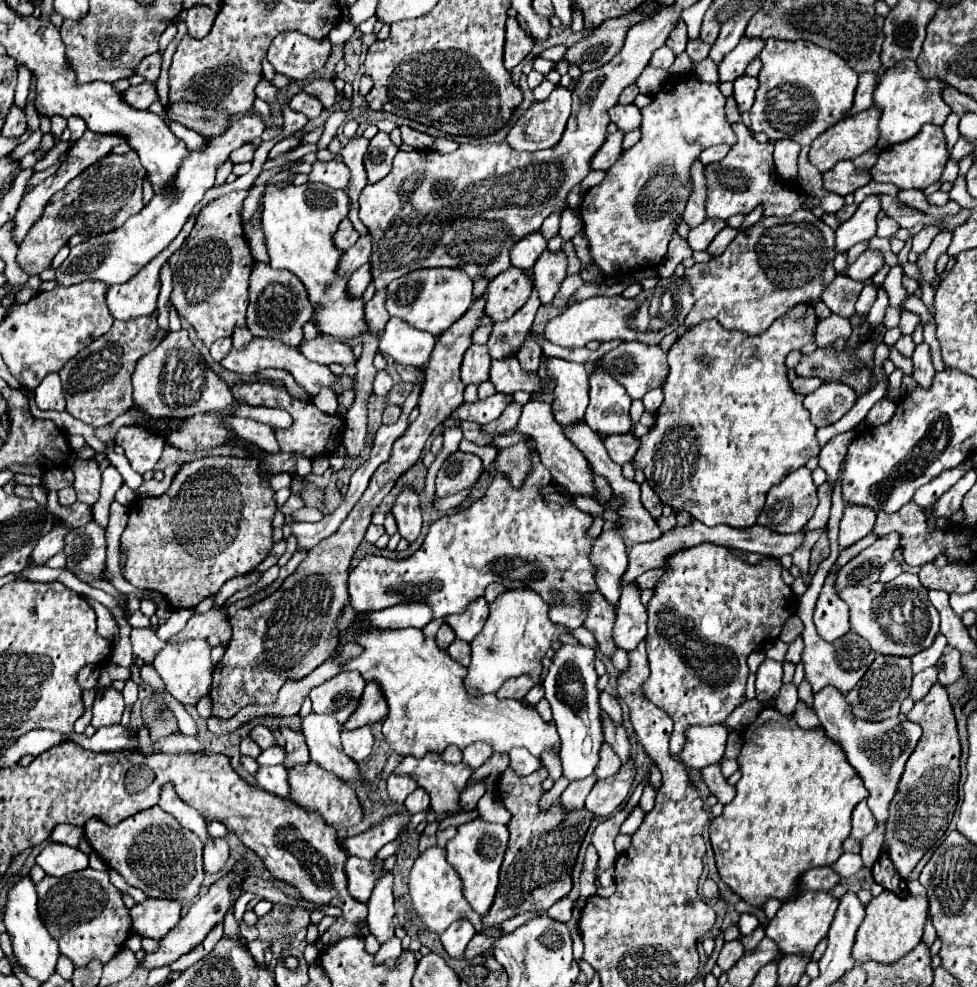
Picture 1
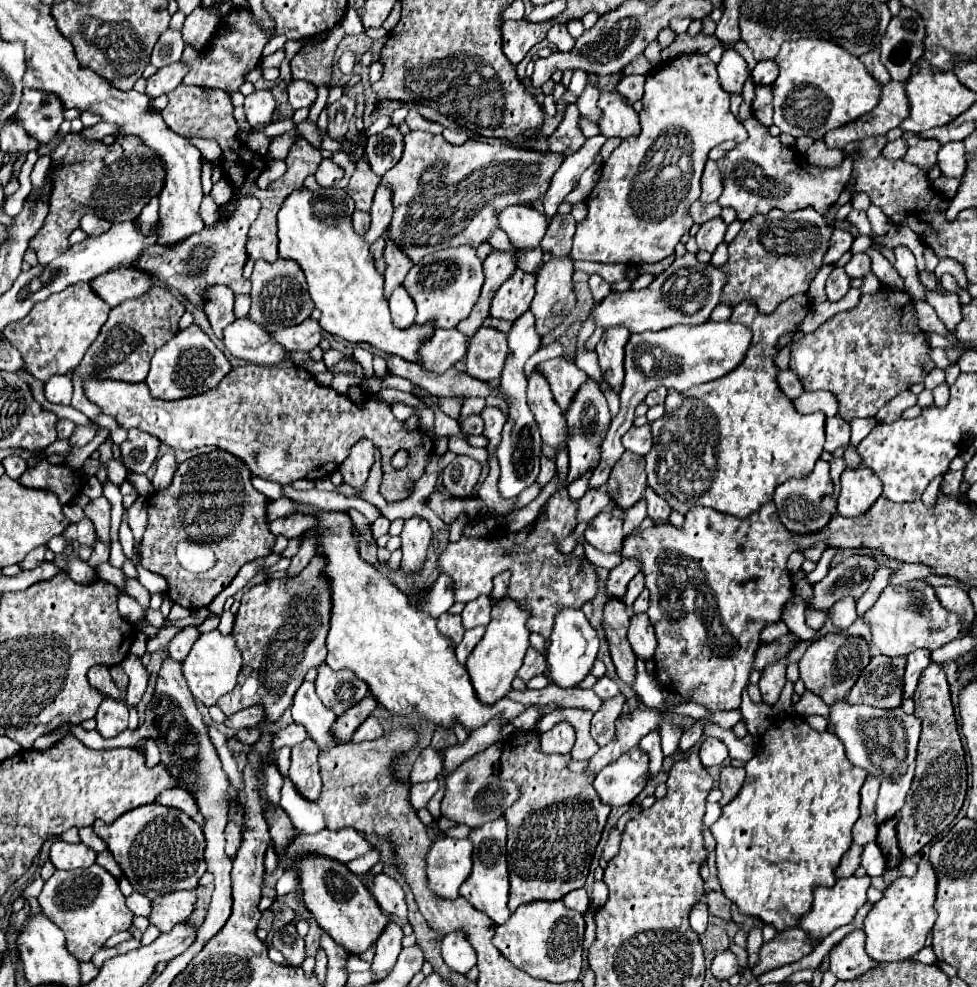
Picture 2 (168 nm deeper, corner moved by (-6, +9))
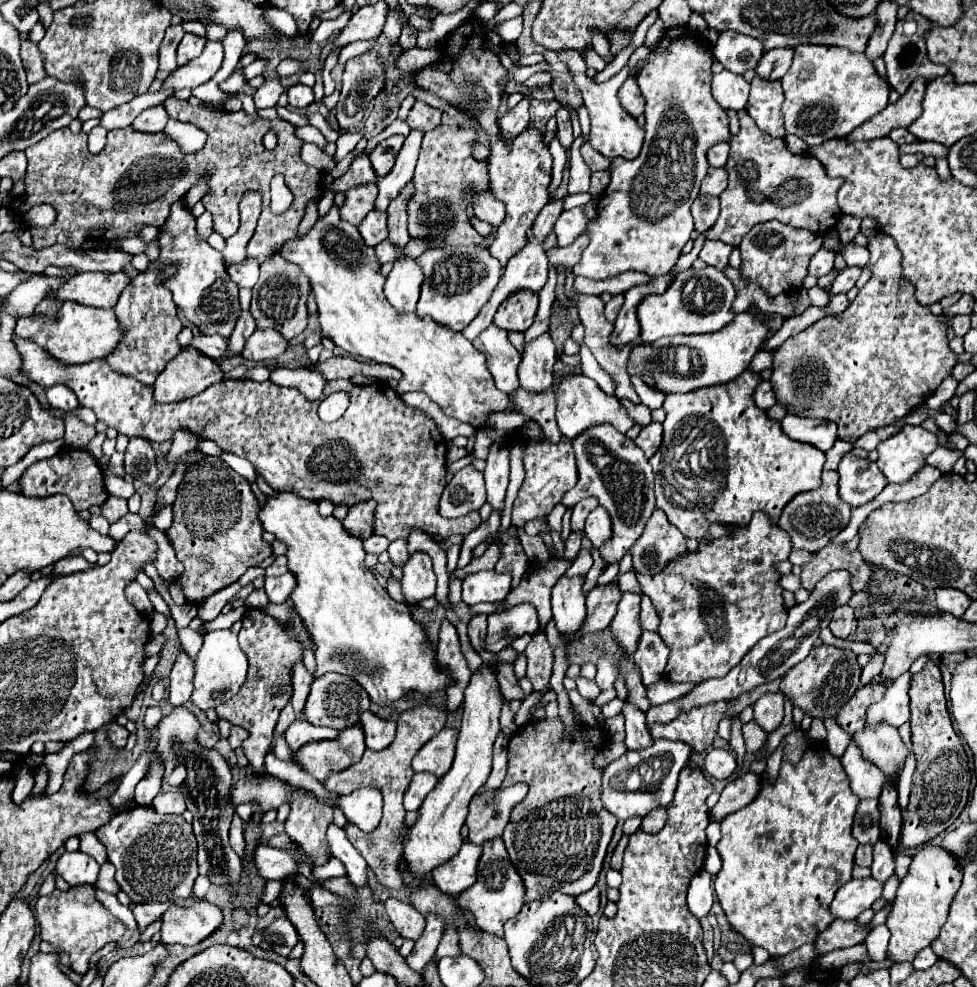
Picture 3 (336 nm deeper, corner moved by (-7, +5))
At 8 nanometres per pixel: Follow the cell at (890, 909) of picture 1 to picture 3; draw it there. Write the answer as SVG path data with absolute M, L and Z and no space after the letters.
M923 846L909 866L909 874L901 880L901 886L897 890L897 898L893 904L893 910L887 918L887 928L891 930L889 950L887 958L893 962L913 962L915 954L927 946L939 936L949 906L953 902L955 892L959 890L961 882L961 866L953 858L953 854L941 846Z

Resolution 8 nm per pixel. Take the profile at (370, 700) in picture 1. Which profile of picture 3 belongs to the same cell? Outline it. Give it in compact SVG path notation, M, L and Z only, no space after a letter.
M351 726L341 732L341 738L329 742L309 742L293 754L295 764L311 774L321 784L331 772L341 772L361 760L365 752L365 742L361 726Z

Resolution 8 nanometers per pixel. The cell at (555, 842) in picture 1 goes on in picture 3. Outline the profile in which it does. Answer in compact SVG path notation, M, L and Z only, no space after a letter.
M571 706L577 728L571 736L565 736L565 724L561 718L537 720L521 726L517 734L509 740L509 768L501 788L525 782L529 792L521 804L511 810L509 826L505 828L503 840L511 862L521 874L527 888L527 902L543 896L545 892L559 890L567 896L579 896L597 884L607 846L611 842L617 818L609 814L601 804L601 768L595 768L593 758L601 750L601 740L607 740L603 726L587 726L577 710Z

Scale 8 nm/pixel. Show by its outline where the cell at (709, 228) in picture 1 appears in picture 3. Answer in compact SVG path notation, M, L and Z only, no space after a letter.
M705 242L703 250L699 252L699 258L717 268L717 270L725 270L729 266L729 254L733 252L733 246L723 244L723 242Z

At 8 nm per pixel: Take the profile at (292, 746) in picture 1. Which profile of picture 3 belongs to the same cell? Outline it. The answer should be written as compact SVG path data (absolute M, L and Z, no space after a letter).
M293 802L291 814L285 822L285 832L291 842L313 862L313 866L323 866L331 858L327 842L329 824L333 824L333 810L329 810L329 806Z

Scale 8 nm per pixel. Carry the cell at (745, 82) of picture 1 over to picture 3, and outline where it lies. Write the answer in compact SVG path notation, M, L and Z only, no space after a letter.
M773 48L763 54L757 74L769 80L779 80L793 62L793 48Z

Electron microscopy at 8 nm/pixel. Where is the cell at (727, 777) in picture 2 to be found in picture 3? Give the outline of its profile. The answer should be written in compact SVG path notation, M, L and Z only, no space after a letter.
M747 772L747 774L741 774L737 780L731 780L725 786L725 790L721 792L717 806L713 808L715 820L719 820L727 814L733 814L733 812L745 808L747 804L751 804L755 800L755 796L759 794L759 790L761 790L761 776L759 774Z

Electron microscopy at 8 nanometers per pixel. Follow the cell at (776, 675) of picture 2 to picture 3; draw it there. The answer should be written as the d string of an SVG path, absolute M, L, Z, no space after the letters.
M781 692L761 696L753 706L753 720L767 734L771 734L773 730L777 730L777 726L783 720L783 704L785 704L785 698L783 698Z

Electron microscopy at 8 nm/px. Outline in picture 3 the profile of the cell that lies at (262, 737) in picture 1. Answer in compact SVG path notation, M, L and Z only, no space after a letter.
M295 720L287 732L287 744L289 748L295 752L299 750L303 744L307 742L315 742L315 740L335 740L339 736L339 730L333 730L333 728L321 728L321 726L313 726L309 722L303 722L303 720Z

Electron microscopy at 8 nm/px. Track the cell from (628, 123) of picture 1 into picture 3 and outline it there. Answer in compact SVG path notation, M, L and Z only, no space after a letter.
M563 50L563 52L559 54L559 58L561 58L561 62L571 70L573 80L575 80L575 84L579 86L579 90L581 90L581 94L583 94L583 104L585 104L585 108L587 108L587 112L589 112L589 118L591 118L591 140L589 140L589 144L591 144L597 152L601 152L603 156L607 156L607 158L611 158L611 160L613 160L613 158L627 158L627 160L637 158L639 152L641 152L641 146L643 146L645 130L635 122L635 118L633 118L631 114L627 114L627 112L621 108L619 100L617 100L617 90L619 90L619 86L623 84L623 80L627 80L627 78L631 76L629 66L625 66L619 74L615 74L615 76L609 78L607 82L595 84L591 78L585 76L587 64L585 64L585 60L583 60L581 54L577 54L575 50L571 50L571 52L569 52L569 50Z

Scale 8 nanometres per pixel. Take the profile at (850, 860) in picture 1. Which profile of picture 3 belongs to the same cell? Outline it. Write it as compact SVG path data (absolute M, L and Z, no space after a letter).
M877 842L875 844L875 854L873 854L873 866L871 866L871 876L877 878L879 882L885 882L893 872L895 872L895 850L887 842Z

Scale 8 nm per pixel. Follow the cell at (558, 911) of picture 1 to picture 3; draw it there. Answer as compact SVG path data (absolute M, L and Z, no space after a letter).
M597 886L593 890L589 890L589 894L579 894L575 900L591 916L599 912L599 888Z

